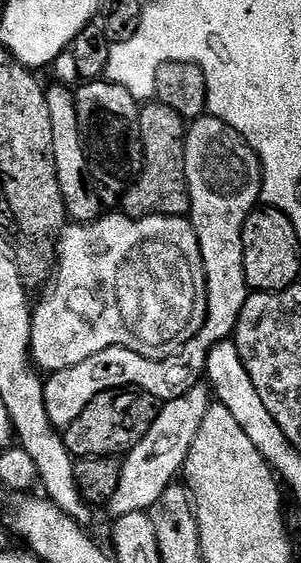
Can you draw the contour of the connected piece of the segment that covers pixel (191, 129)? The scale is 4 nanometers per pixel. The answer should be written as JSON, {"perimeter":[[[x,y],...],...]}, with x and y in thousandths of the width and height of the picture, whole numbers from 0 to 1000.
{"perimeter":[[[674,206],[641,211],[628,218],[611,258],[618,268],[605,284],[618,291],[618,332],[631,343],[625,385],[658,421],[664,455],[684,492],[684,572],[664,583],[654,597],[615,613],[598,629],[551,636],[545,641],[505,641],[432,620],[375,615],[346,625],[319,625],[319,632],[292,632],[292,639],[279,639],[239,654],[176,659],[146,679],[153,687],[146,718],[159,728],[166,751],[183,760],[233,757],[239,746],[252,746],[252,739],[266,739],[266,732],[279,732],[279,725],[292,725],[306,709],[332,703],[349,693],[449,689],[492,696],[508,707],[548,710],[568,705],[571,696],[648,684],[684,655],[688,634],[711,609],[761,602],[791,579],[797,554],[824,528],[824,510],[811,490],[804,407],[817,396],[817,385],[850,371],[870,348],[870,288],[834,259],[797,242],[797,234],[784,234],[728,210]]]}

